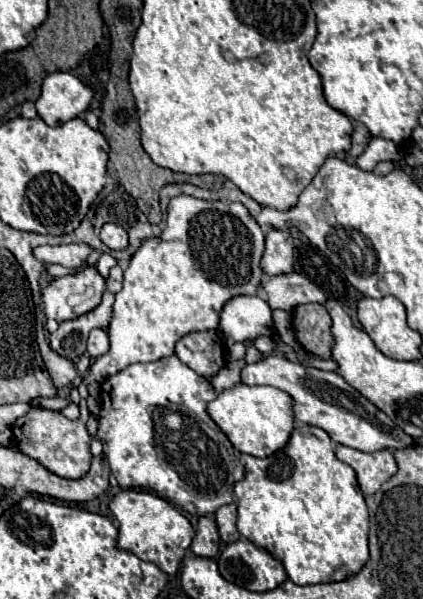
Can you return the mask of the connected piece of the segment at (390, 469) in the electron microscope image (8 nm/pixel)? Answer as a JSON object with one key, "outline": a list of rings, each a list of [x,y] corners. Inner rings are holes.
{"outline":[[[336,445],[334,453],[342,463],[354,469],[358,487],[364,495],[374,495],[382,487],[382,483],[386,483],[398,471],[394,455],[388,449],[376,453],[362,453],[346,445]]]}

